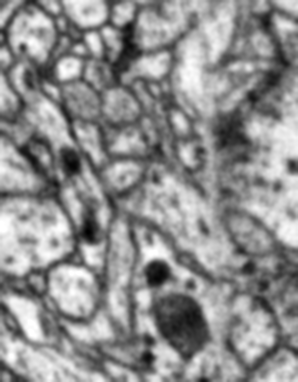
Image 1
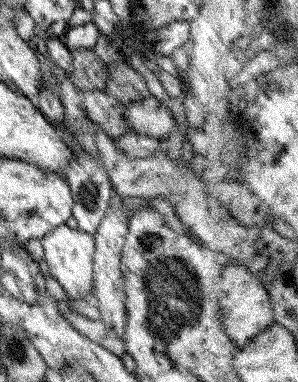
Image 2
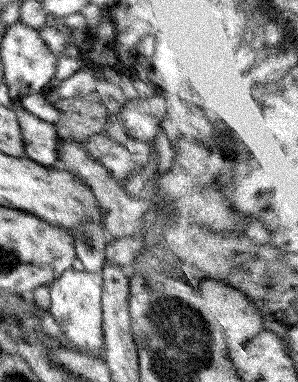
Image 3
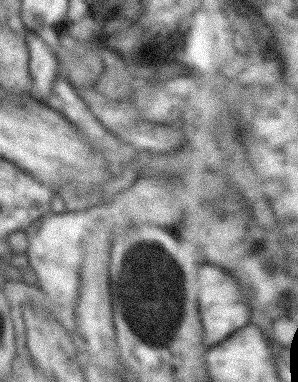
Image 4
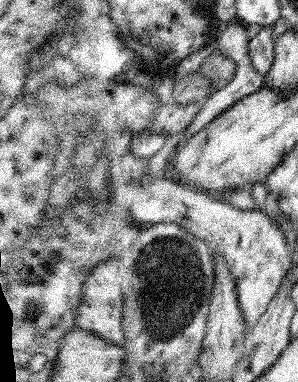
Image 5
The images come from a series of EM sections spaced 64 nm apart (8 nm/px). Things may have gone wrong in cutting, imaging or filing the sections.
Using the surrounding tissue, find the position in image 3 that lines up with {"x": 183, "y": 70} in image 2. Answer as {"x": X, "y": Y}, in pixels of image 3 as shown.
{"x": 152, "y": 78}

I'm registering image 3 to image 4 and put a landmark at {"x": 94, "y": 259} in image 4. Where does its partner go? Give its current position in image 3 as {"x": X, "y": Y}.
{"x": 116, "y": 317}

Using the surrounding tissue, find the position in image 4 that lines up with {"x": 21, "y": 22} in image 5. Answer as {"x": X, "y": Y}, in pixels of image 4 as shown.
{"x": 281, "y": 21}

